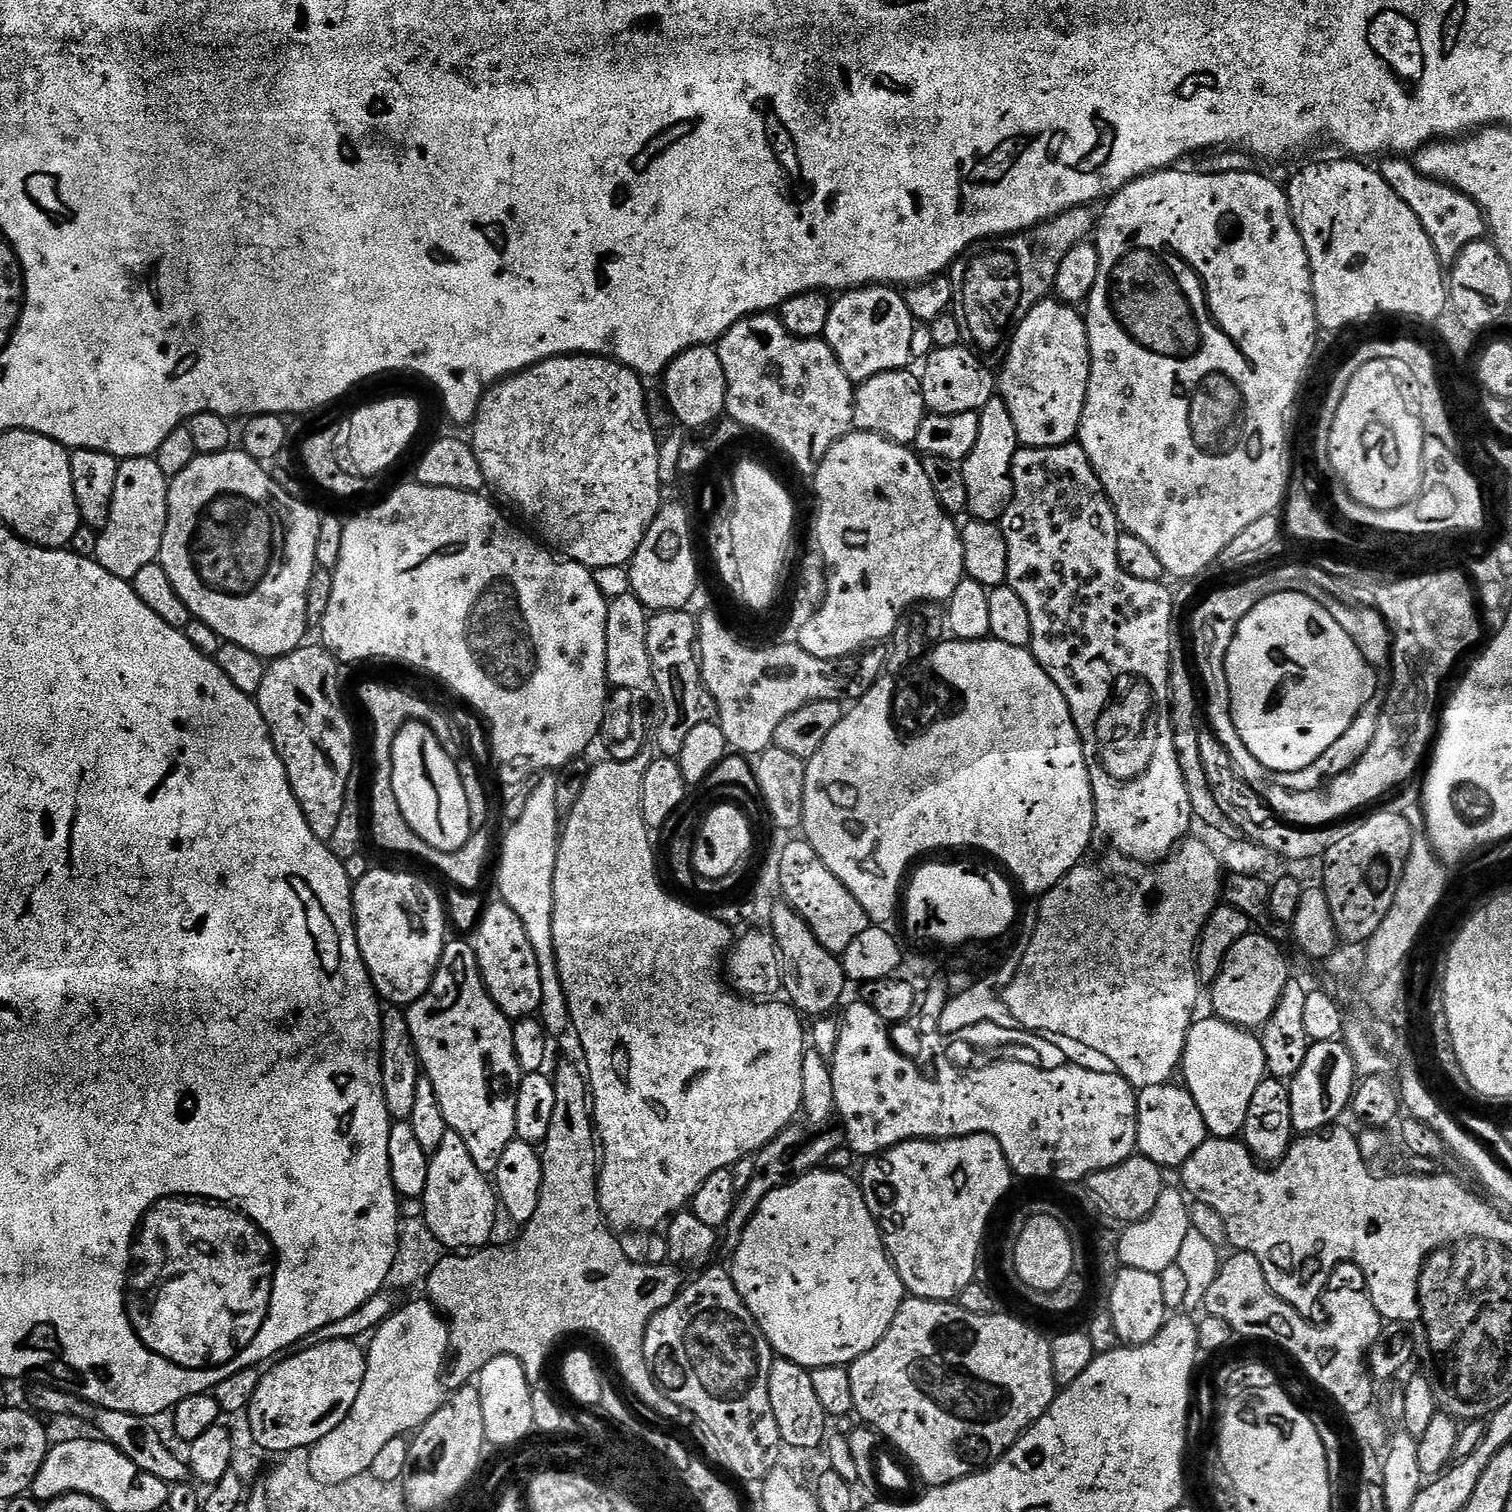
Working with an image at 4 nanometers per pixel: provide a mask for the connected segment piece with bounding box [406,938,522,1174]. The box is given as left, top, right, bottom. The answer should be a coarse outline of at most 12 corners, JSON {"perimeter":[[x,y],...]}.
{"perimeter":[[471,943],[406,1015],[442,1118],[495,1174],[516,1139],[513,1021]]}

